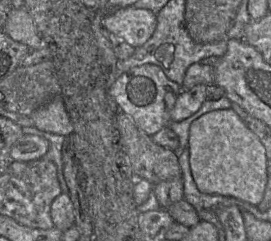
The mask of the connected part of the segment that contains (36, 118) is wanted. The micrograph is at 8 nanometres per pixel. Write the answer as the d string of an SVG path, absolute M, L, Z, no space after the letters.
M56 96L31 115L34 126L45 132L70 137L74 131L62 96Z

